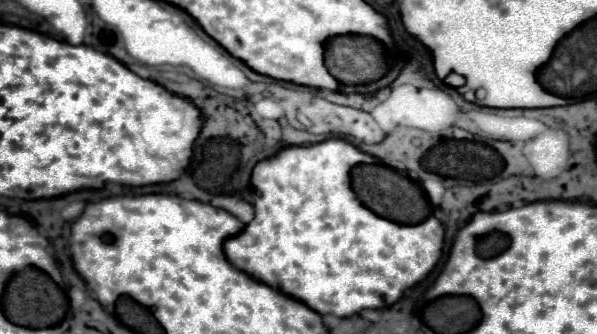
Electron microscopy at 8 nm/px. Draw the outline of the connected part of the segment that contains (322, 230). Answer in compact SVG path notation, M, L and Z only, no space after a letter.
M330 138L330 140L324 140L324 142L318 142L318 144L310 144L310 146L286 146L282 148L280 152L276 152L274 156L266 158L266 160L260 160L254 170L252 170L252 176L250 176L250 184L254 186L254 196L252 196L252 206L254 206L254 218L246 224L246 228L236 234L236 236L230 236L226 242L224 242L224 254L226 258L242 272L246 272L248 276L252 276L254 280L262 282L262 284L270 284L270 288L282 292L282 294L288 294L300 302L304 302L308 308L312 308L314 312L318 314L332 314L332 316L352 316L352 314L358 314L360 310L366 310L366 308L384 308L384 306L390 306L394 304L402 292L406 288L412 288L414 284L418 284L420 280L424 280L428 276L428 272L436 266L436 262L440 260L440 254L442 254L442 240L444 240L444 228L440 224L440 220L436 216L430 216L430 220L424 220L422 224L414 224L414 226L404 226L404 224L390 224L390 220L378 220L378 216L374 212L370 212L360 200L358 196L352 192L352 186L350 186L350 168L356 166L356 164L370 164L370 162L376 162L374 156L366 154L366 152L360 152L356 146L352 146L350 142L346 140L340 140L340 138Z

